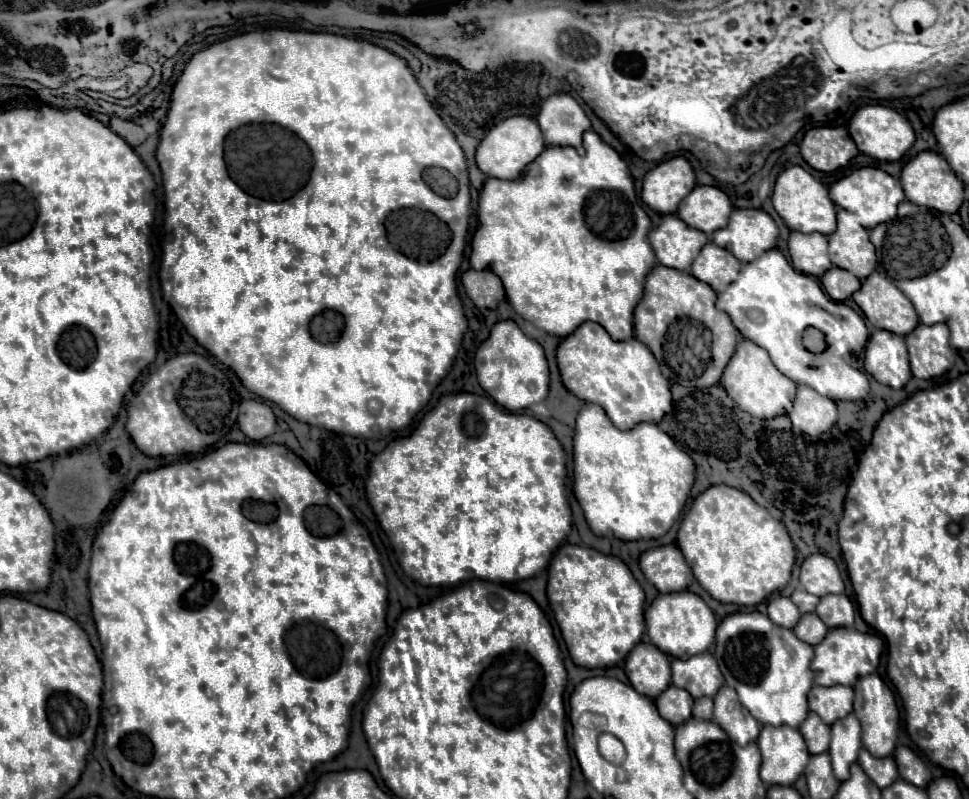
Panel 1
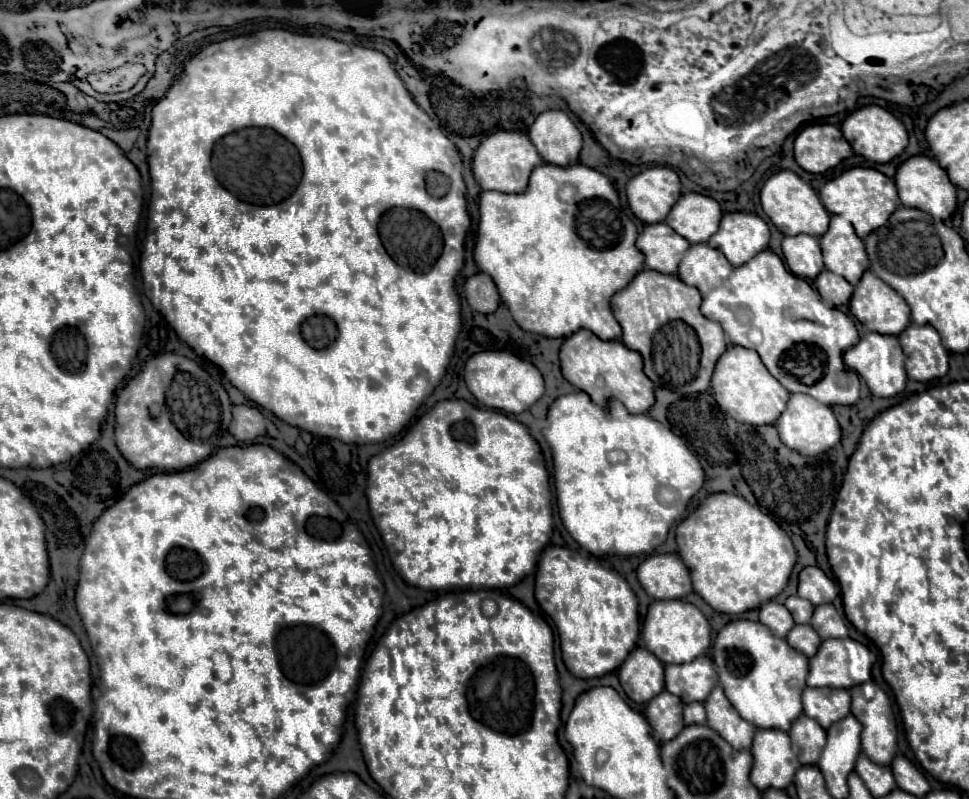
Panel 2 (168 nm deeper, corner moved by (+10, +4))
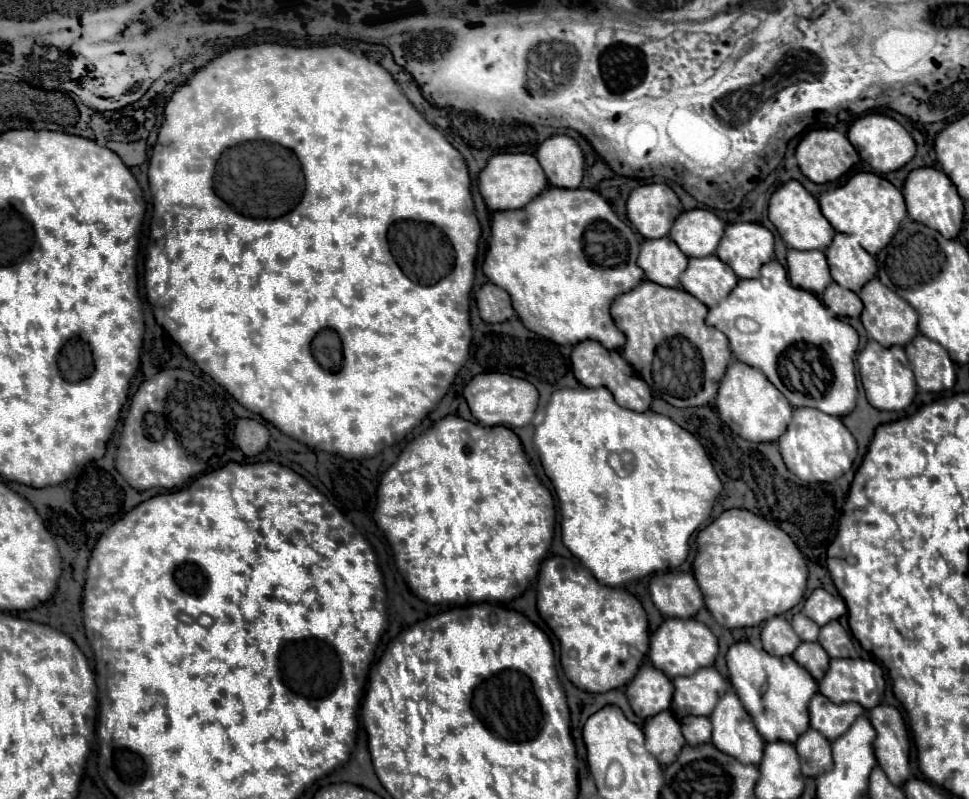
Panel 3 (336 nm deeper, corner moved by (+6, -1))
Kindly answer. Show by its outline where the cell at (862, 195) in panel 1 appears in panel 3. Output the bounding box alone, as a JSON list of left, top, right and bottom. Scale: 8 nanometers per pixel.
[819,173,907,255]

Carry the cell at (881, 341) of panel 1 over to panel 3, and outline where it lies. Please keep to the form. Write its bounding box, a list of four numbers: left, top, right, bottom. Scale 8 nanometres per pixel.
[857,341,917,411]

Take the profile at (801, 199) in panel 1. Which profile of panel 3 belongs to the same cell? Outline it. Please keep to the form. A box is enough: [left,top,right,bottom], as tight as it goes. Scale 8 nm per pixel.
[769,181,835,251]

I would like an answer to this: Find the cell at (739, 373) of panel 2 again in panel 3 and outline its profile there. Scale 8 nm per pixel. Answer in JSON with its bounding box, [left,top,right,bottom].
[715,361,793,443]

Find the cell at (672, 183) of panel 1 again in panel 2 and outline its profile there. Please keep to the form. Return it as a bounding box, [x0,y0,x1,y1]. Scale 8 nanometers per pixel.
[627,166,681,224]

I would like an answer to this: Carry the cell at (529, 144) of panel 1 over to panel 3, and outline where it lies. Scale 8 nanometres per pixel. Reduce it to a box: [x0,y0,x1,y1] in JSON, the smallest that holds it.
[479,153,547,211]

